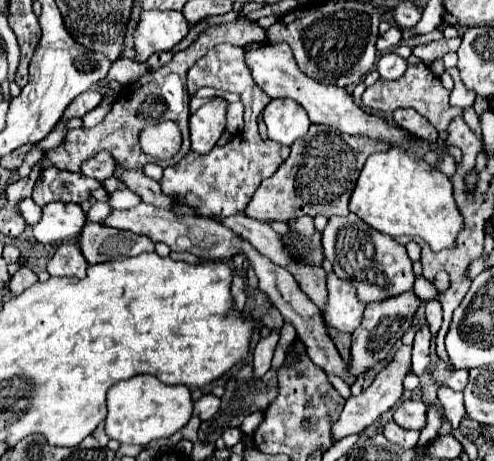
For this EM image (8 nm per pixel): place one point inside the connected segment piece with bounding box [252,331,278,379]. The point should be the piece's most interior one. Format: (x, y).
(264, 350)

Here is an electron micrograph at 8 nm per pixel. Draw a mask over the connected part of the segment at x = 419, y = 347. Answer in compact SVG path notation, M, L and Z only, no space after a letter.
M428 325L416 333L412 345L412 371L416 377L422 377L430 371L430 331Z

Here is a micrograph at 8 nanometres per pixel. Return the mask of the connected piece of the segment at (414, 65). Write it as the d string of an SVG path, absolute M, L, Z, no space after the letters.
M412 55L412 57L408 57L406 73L398 81L378 79L372 87L366 87L366 91L362 93L362 103L370 109L378 109L378 111L384 111L384 113L394 113L398 107L412 107L422 117L426 117L438 131L446 131L454 117L464 115L462 109L456 109L448 103L448 97L450 97L450 91L442 85L440 77L436 77L420 59L416 59Z

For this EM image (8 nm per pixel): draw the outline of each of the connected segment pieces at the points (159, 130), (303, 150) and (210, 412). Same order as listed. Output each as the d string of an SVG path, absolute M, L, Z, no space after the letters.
M162 121L158 125L150 125L140 133L140 149L160 161L172 159L182 145L180 129L174 121Z
M310 125L310 131L292 145L290 157L282 167L256 189L252 201L244 209L248 217L260 221L288 221L300 215L348 215L350 197L356 187L356 179L372 153L386 151L388 145L364 137L344 135L342 131Z
M206 393L202 395L196 403L194 403L194 415L202 421L208 421L212 419L220 409L220 397L212 395L212 393Z

